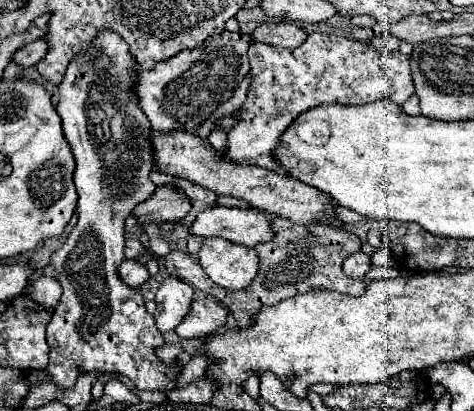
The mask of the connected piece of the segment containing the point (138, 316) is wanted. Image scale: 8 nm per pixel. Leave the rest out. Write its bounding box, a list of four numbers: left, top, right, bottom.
[28,30,182,390]

